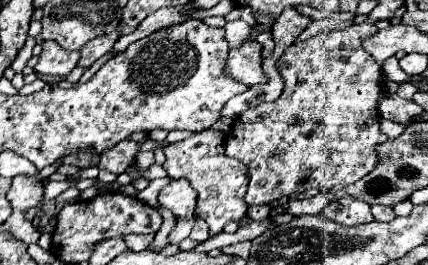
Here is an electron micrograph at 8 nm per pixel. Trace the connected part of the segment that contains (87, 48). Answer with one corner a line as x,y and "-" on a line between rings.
120,29
118,31
114,31
114,33
110,33
110,35
102,35
100,39
92,39
92,41
88,41
84,47
82,47
82,57
80,57
80,61
78,61
78,65
80,67
90,67
94,61
98,61
102,55
106,55
106,53
110,53
112,51
112,47
114,47
114,43
116,43
116,39
120,37

